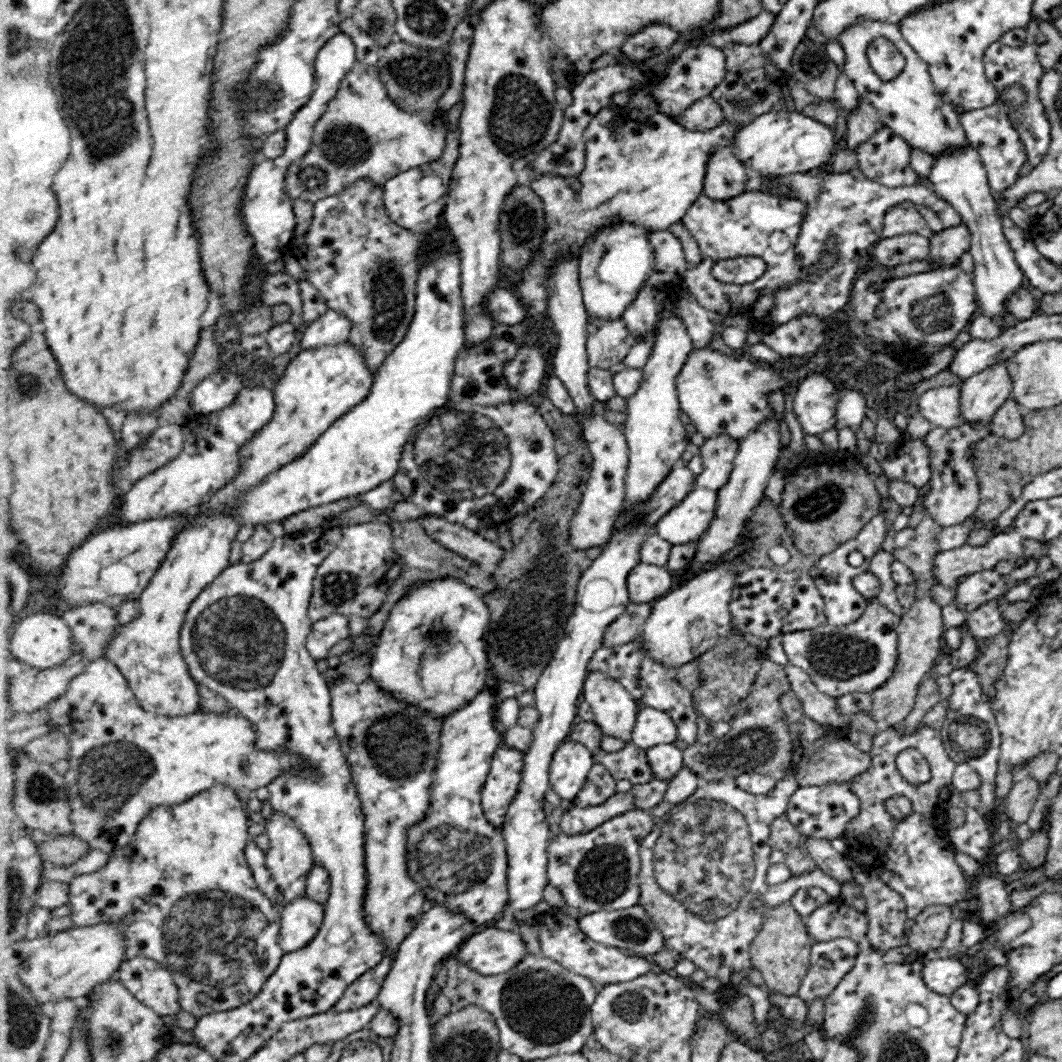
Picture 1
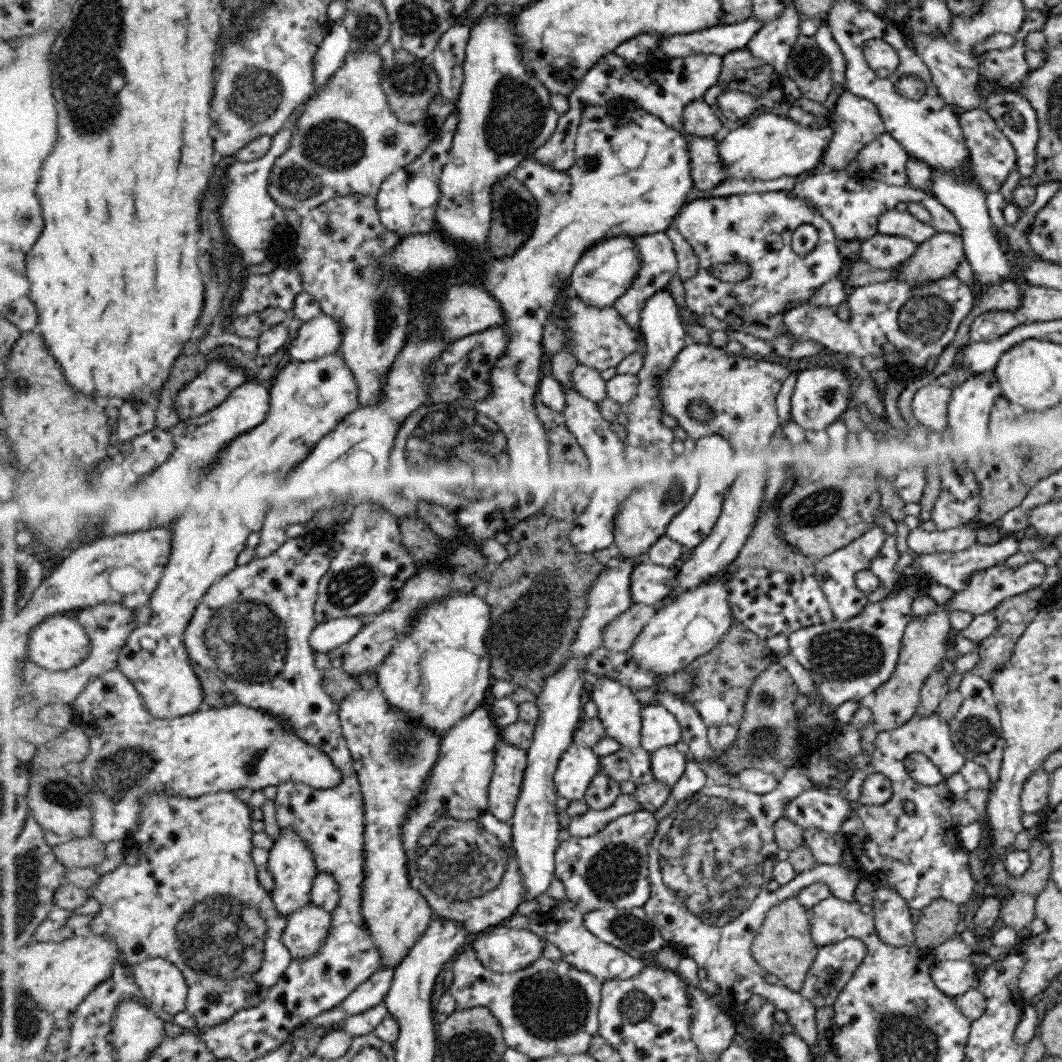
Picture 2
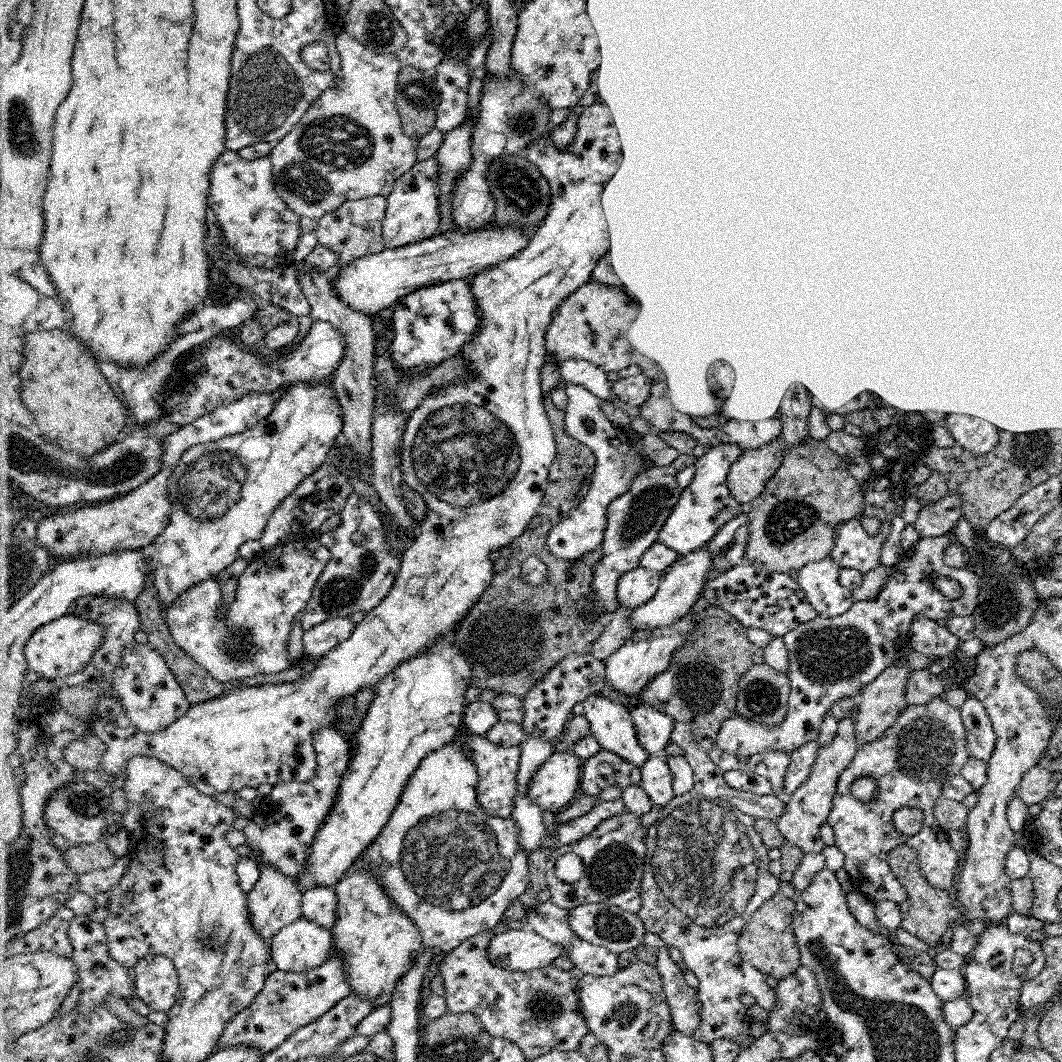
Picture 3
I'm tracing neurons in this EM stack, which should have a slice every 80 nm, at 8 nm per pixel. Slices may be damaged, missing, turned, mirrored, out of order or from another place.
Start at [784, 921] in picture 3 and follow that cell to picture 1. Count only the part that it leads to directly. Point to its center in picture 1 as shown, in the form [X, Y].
[782, 952]

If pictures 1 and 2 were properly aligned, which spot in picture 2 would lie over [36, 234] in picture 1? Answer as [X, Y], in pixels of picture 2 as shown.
[29, 235]

